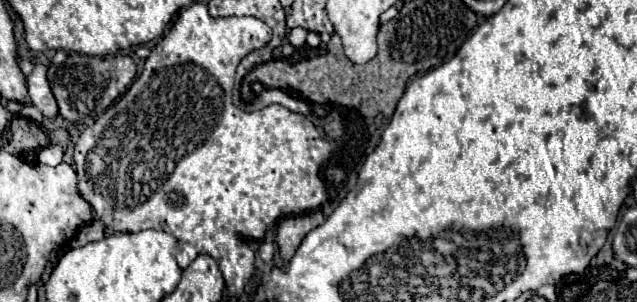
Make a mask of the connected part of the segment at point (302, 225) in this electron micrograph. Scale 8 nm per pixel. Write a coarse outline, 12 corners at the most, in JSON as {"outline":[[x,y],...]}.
{"outline":[[320,211],[280,221],[280,257],[288,261],[300,241],[324,223]]}

